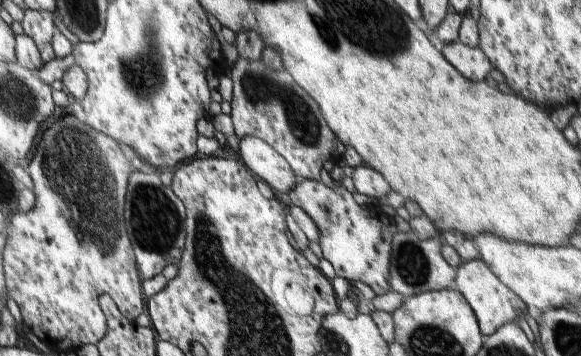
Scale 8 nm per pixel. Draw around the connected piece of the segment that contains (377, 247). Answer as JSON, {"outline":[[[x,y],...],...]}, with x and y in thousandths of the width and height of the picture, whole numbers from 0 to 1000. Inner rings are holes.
{"outline":[[[513,506],[506,534],[499,534],[492,556],[503,579],[523,590],[544,629],[547,691],[554,702],[554,719],[571,742],[578,781],[633,798],[647,831],[657,831],[675,815],[668,798],[668,753],[671,753],[671,680],[682,640],[675,618],[668,618],[668,607],[661,607],[657,596],[644,596],[640,607],[633,607],[637,584],[616,579],[606,562],[602,539],[596,539],[585,517],[565,528],[551,517],[551,506],[547,511]]]}

